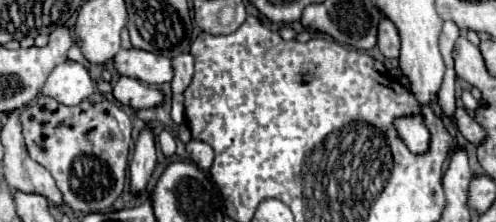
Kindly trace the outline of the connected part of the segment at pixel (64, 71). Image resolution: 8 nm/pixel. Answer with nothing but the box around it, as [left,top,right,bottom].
[43,61,93,105]

